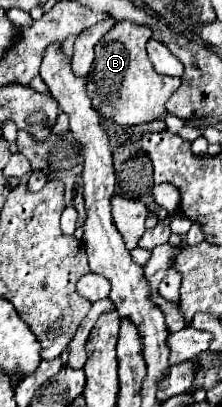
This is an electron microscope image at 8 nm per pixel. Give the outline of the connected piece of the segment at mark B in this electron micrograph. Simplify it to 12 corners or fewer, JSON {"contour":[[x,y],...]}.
{"contour":[[149,27],[95,45],[93,109],[115,125],[163,117],[181,79],[153,71]]}

